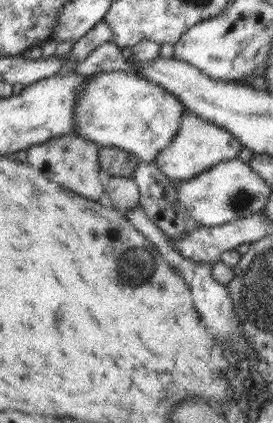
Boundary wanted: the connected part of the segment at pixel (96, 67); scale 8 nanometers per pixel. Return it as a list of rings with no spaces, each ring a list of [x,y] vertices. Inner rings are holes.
[[[110,41],[97,46],[97,49],[89,57],[82,60],[76,66],[76,73],[89,77],[98,72],[123,71],[128,73],[140,74],[140,70],[129,63],[125,57],[124,50],[112,44]]]

